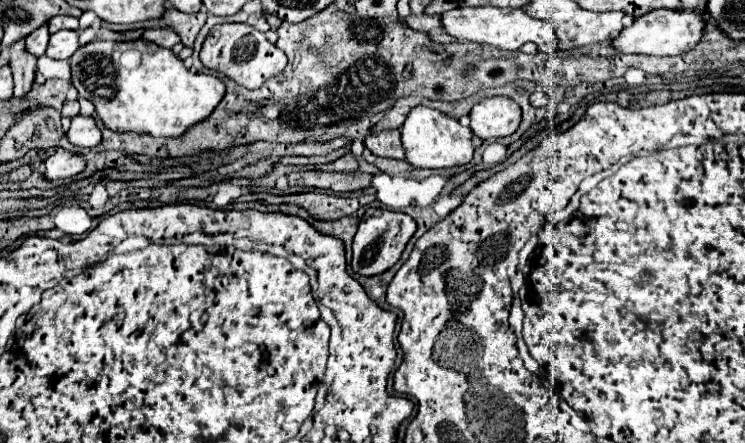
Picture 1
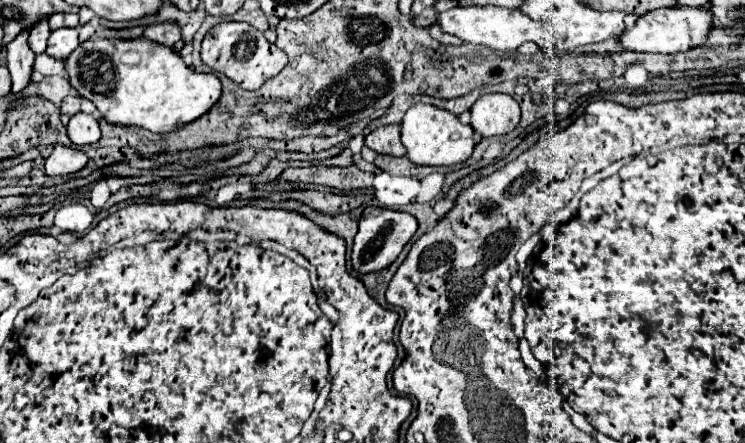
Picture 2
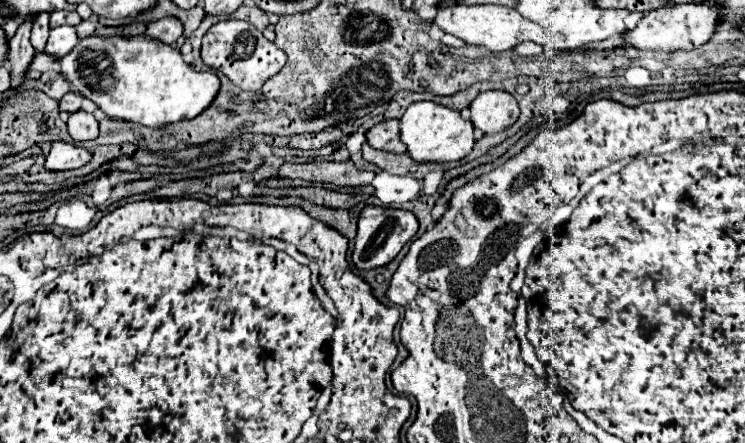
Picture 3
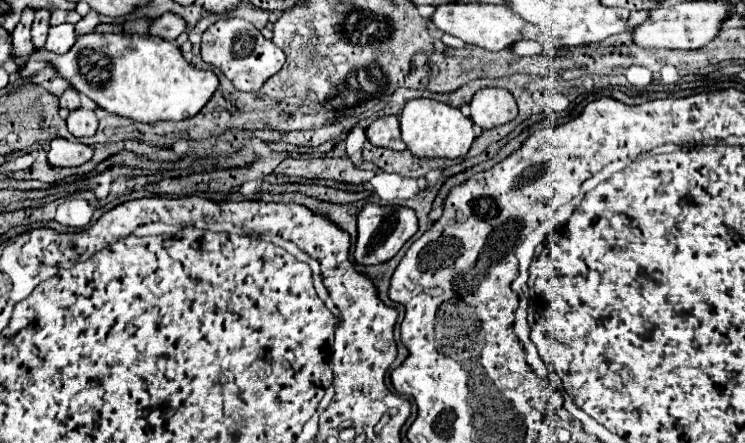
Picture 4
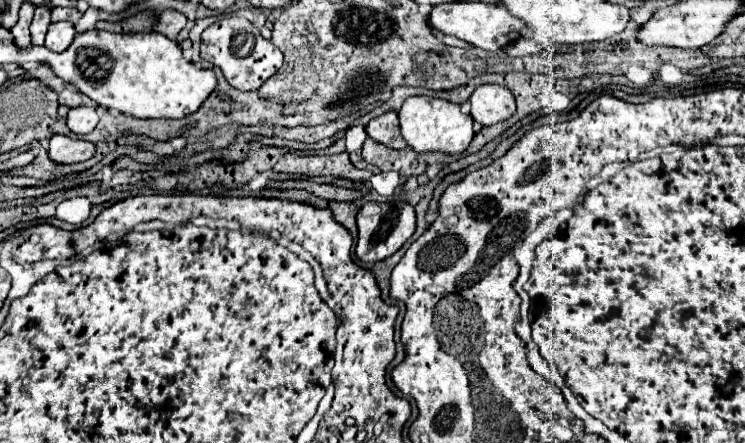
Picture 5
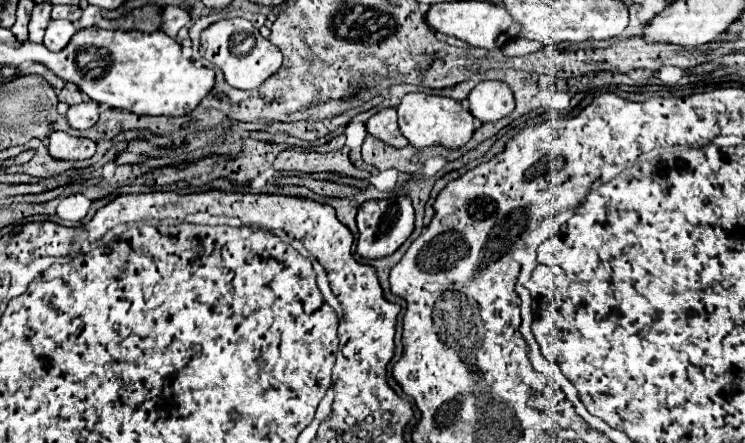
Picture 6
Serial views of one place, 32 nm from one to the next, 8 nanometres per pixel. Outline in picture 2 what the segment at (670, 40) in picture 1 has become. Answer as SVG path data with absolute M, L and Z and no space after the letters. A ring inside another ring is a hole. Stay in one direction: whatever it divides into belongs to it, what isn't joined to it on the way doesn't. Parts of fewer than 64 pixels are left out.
M688 6L658 8L656 12L648 12L640 16L632 28L626 28L626 32L620 34L618 42L622 50L678 54L678 52L686 52L700 46L706 40L710 28L712 28L712 12L708 8L688 8Z

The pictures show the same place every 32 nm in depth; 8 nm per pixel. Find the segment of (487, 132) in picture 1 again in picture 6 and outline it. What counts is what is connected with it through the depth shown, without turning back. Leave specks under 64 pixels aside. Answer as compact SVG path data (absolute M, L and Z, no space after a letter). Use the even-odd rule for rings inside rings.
M480 82L468 96L470 114L478 118L482 124L498 122L506 118L514 110L514 96L508 84L504 82Z

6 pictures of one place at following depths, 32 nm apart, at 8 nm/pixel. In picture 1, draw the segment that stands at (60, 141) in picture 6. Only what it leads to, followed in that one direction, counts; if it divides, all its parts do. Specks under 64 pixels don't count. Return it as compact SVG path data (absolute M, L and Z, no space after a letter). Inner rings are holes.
M56 148L56 152L44 162L44 178L46 180L62 180L74 178L86 168L86 158L80 154L72 154L68 150Z

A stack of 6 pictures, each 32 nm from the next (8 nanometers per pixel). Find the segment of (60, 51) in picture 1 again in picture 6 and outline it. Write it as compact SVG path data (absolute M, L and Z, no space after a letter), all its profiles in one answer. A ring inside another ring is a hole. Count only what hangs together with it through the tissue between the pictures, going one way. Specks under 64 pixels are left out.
M52 20L46 28L44 36L44 46L52 52L60 52L62 48L68 46L70 38L74 36L74 26L68 20Z

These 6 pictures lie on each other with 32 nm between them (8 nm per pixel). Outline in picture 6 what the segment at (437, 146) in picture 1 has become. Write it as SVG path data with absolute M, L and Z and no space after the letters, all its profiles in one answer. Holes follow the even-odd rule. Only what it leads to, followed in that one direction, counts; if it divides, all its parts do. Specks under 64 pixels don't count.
M408 94L402 98L398 106L398 124L402 136L418 150L430 148L430 146L444 146L448 150L458 150L474 134L474 118L470 112L462 110L460 102L444 96L430 96L430 94Z

